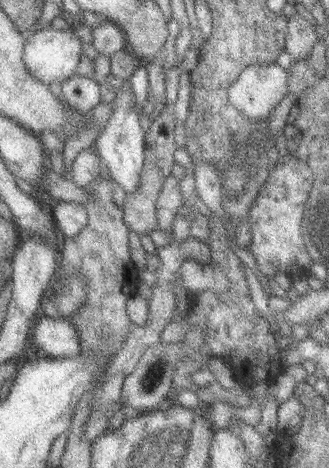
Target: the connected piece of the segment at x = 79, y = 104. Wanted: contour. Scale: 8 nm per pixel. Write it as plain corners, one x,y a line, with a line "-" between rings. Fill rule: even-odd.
73,74
61,82
60,98
76,112
88,112
99,104
99,86
93,79

